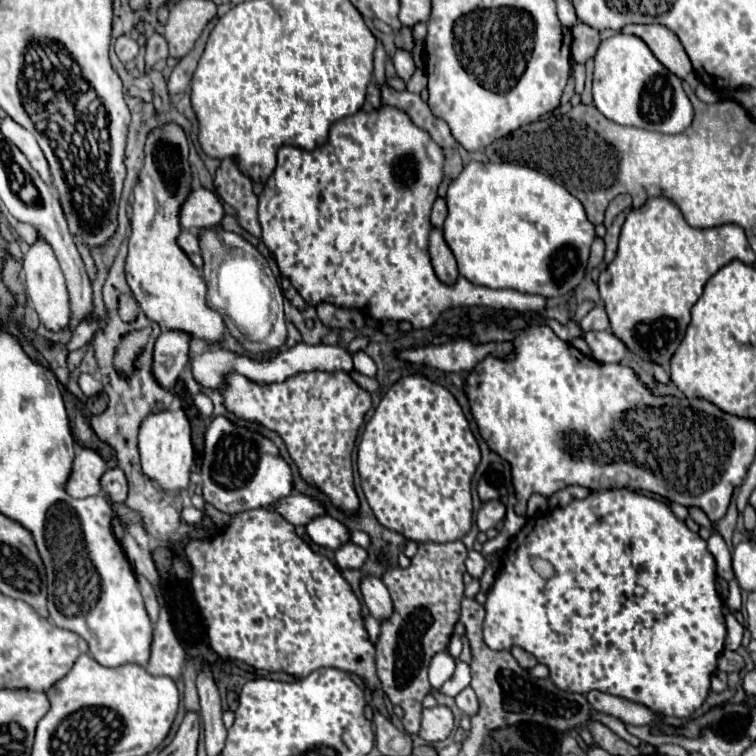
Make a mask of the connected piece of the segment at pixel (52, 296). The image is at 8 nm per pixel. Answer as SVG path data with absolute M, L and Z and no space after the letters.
M38 238L38 242L34 246L30 246L30 250L26 252L26 256L22 260L22 268L24 268L28 298L34 306L34 310L38 312L40 322L52 332L62 332L64 328L68 328L70 318L72 318L72 310L70 310L70 300L68 300L64 274L60 270L60 264L58 264L52 248L42 238Z

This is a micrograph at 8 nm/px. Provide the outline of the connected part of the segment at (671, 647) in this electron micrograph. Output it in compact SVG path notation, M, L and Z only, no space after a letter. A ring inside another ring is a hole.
M628 488L590 492L584 500L572 500L564 508L556 508L544 516L530 518L520 530L520 534L510 542L504 554L500 572L488 592L488 600L484 608L486 608L486 618L484 618L486 646L492 650L512 650L514 646L518 646L530 652L532 656L538 658L540 664L548 666L550 680L558 688L564 688L564 692L588 694L592 690L600 690L612 696L620 696L620 698L644 704L656 714L676 716L676 718L688 718L706 702L710 694L710 678L712 678L712 672L716 670L718 656L724 650L724 640L726 640L724 604L716 592L716 560L712 560L706 540L702 540L700 534L688 530L688 526L674 516L674 512L666 502L632 492ZM532 554L548 560L554 566L556 576L550 580L544 580L540 574L536 574L536 570L532 568Z

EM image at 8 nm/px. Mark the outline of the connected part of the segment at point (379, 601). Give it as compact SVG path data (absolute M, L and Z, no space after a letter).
M372 574L364 576L360 582L360 590L362 590L366 606L370 608L370 614L376 620L384 620L392 614L392 600L390 600L388 588L378 576L372 576Z

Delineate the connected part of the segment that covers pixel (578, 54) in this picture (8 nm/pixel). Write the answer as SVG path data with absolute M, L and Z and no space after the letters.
M576 22L572 26L572 56L578 64L584 64L588 58L592 58L596 54L596 48L600 44L600 36L598 30L590 28L584 22Z

